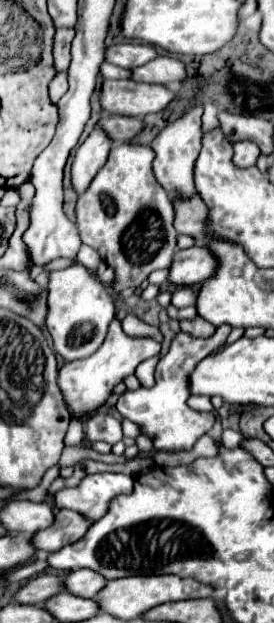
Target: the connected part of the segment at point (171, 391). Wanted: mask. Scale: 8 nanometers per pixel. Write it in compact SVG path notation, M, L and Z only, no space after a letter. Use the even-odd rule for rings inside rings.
M220 325L214 331L214 335L206 337L206 339L194 337L184 331L176 333L170 343L168 353L164 357L160 357L160 361L156 365L156 373L154 373L156 385L150 389L126 391L124 395L120 395L116 409L122 413L122 417L138 423L142 433L146 433L154 441L156 449L188 451L194 447L198 437L202 437L214 425L214 421L216 421L214 413L198 413L186 405L186 399L190 397L188 373L196 367L198 361L202 361L206 355L210 355L212 351L216 351L218 347L222 347L226 343L230 329L232 329L230 325Z

